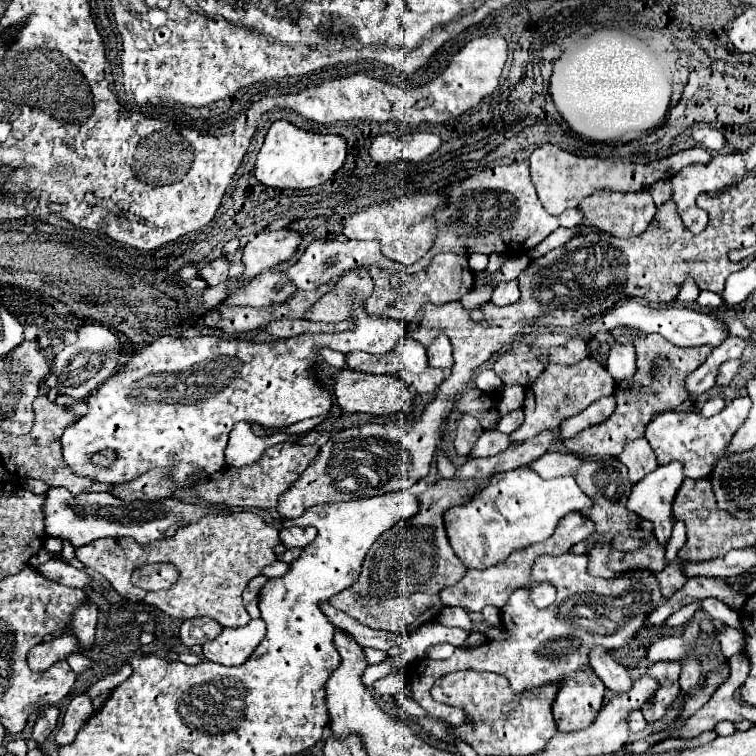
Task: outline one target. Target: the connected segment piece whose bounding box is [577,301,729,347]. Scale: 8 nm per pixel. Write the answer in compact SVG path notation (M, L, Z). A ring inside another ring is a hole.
M625 301L623 305L619 305L617 309L613 309L611 313L591 321L587 333L581 333L577 337L587 339L587 337L595 337L599 331L611 331L613 327L635 327L643 333L659 333L665 339L669 339L671 343L677 343L679 347L699 347L699 345L711 345L711 347L719 347L727 337L729 337L729 329L725 327L725 323L721 319L715 319L703 311L695 311L691 307L671 307L671 309L655 309L649 305L641 305L637 301Z

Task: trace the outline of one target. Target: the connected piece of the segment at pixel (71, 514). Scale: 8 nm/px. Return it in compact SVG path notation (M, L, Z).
M51 487L45 499L45 525L49 537L67 539L75 549L83 547L101 537L133 537L137 543L153 543L163 537L163 533L175 525L177 517L181 521L195 523L205 513L227 515L229 511L221 511L219 507L195 507L177 499L159 499L159 501L121 501L113 499L109 493L81 493L73 497L63 487Z

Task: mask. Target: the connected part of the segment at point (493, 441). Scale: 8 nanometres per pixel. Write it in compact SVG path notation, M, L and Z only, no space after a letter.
M485 431L477 445L473 447L473 451L469 453L469 459L475 459L475 457L493 457L497 455L499 451L505 451L505 447L509 447L511 441L507 435L501 435L499 431Z

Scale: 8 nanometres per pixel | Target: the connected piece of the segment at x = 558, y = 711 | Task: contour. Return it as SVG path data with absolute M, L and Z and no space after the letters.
M577 671L573 677L567 677L553 703L557 731L573 733L587 729L603 705L603 695L605 685L597 675Z

